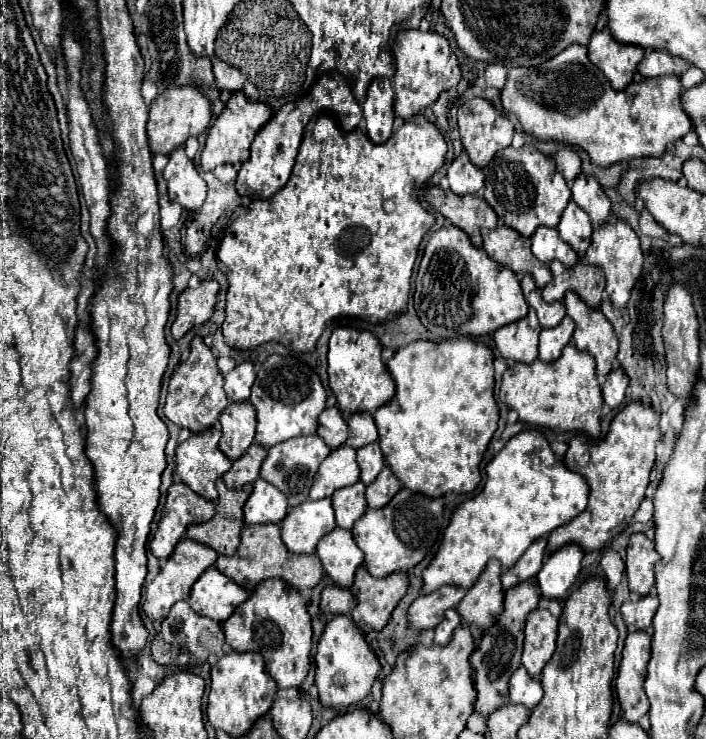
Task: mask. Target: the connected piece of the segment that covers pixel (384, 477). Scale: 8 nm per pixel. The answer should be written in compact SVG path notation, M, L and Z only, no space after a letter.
M384 467L380 475L366 487L366 503L370 509L382 509L402 489L398 477Z

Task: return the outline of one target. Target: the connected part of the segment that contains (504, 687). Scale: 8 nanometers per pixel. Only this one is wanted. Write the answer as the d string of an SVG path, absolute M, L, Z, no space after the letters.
M534 581L518 583L518 587L510 587L510 591L506 591L504 611L500 613L498 621L490 629L486 629L480 645L470 657L472 673L474 673L474 687L478 693L478 701L474 707L484 717L488 717L492 711L504 705L504 699L508 695L508 679L520 665L520 653L522 653L522 641L524 641L524 621L526 621L526 615L538 607L540 597L542 595Z

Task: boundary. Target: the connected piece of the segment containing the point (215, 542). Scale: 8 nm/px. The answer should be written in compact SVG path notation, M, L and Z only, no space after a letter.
M218 479L216 489L220 493L216 515L206 523L190 525L186 535L192 541L212 547L218 555L234 555L240 543L240 531L244 527L242 507L252 491L252 485L244 485L242 489L228 489L222 479Z

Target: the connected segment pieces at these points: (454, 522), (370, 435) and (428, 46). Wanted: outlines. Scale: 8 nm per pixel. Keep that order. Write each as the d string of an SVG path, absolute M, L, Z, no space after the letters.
M538 429L514 435L486 465L486 475L484 489L454 511L444 539L422 575L422 593L428 595L420 595L408 609L408 621L414 629L434 629L444 611L460 603L466 593L462 589L476 583L490 559L498 559L502 569L512 567L536 539L572 521L588 503L590 487L586 479L554 457L548 439Z
M358 411L348 417L348 427L350 435L346 439L346 445L352 449L360 449L368 443L374 443L378 439L376 423L368 411Z
M398 31L394 47L394 61L396 61L396 75L394 75L394 113L396 117L408 119L414 117L422 107L432 105L438 95L446 89L452 89L460 81L460 65L456 55L450 51L448 39L436 31Z

